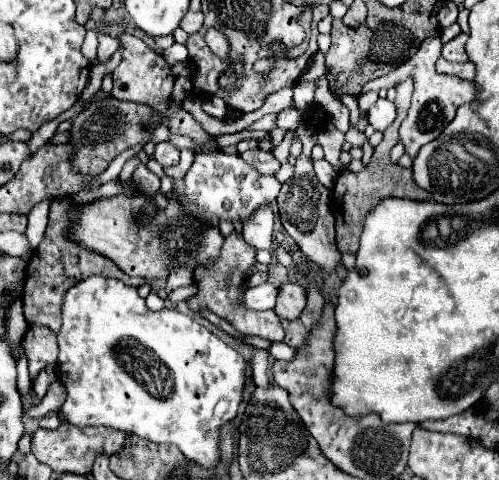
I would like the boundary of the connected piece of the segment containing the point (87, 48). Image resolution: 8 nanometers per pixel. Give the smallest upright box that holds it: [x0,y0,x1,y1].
[83,31,97,63]

